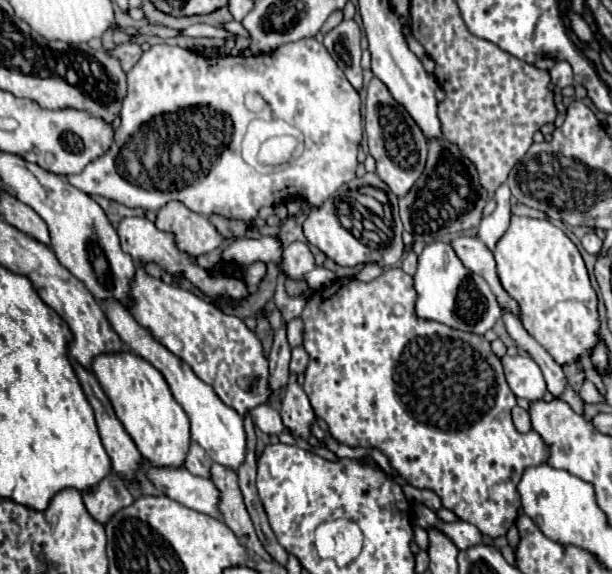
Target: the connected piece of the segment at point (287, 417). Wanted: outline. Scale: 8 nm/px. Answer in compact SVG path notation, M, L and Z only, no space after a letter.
M292 372L288 378L288 386L286 386L286 394L282 396L280 402L280 414L282 414L282 422L284 426L300 436L300 438L310 438L310 424L314 422L314 410L310 406L310 400L306 396L306 392L302 390L302 386L298 384L296 374Z

